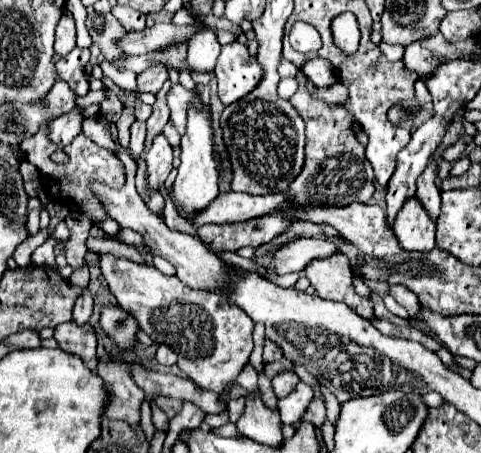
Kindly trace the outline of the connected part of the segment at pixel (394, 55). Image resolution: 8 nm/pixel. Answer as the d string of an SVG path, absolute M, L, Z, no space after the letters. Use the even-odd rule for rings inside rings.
M386 42L380 44L380 50L382 50L382 54L384 54L390 62L402 60L402 54L404 54L404 48L402 48L402 46L390 46L390 44L386 44Z

